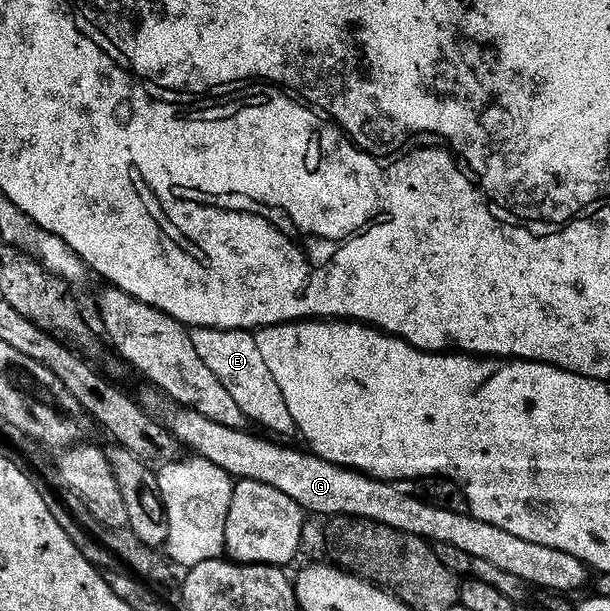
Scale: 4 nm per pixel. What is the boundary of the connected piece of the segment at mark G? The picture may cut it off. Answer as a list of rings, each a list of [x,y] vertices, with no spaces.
[[[174,406],[171,409],[170,417],[165,417],[164,423],[177,438],[179,445],[185,449],[191,448],[191,453],[220,466],[235,479],[274,486],[307,513],[374,519],[386,526],[395,527],[398,532],[420,536],[433,543],[447,543],[492,562],[505,573],[516,574],[527,586],[535,589],[549,588],[554,593],[573,594],[577,588],[586,584],[586,563],[564,550],[540,546],[540,542],[528,542],[528,538],[508,534],[508,530],[500,530],[500,526],[492,526],[492,522],[484,522],[468,512],[444,510],[440,506],[429,504],[421,495],[409,496],[408,493],[401,492],[397,483],[379,480],[356,468],[345,468],[343,464],[330,463],[309,450],[301,452],[298,448],[285,448],[284,445],[277,444],[277,439],[265,440],[262,436],[253,436],[246,428],[220,426],[220,422],[212,422],[212,418],[204,418],[204,414],[191,408]]]

